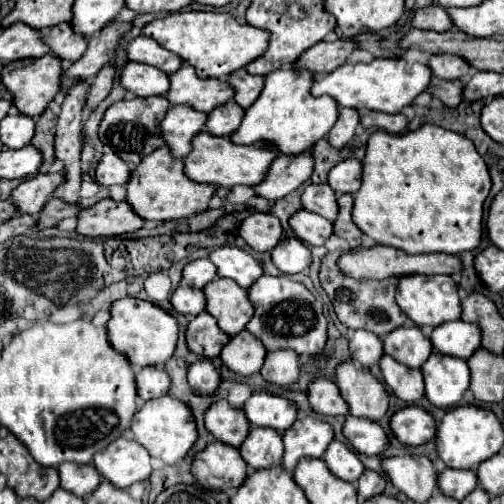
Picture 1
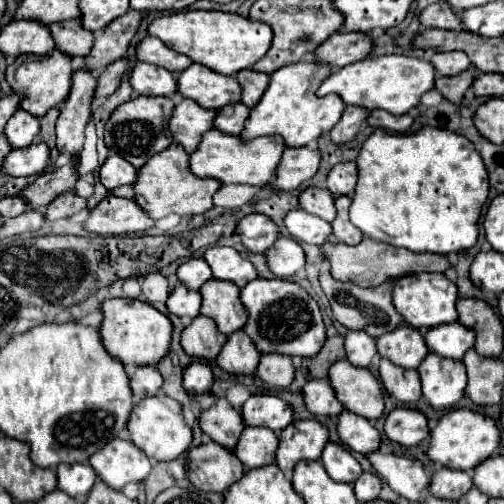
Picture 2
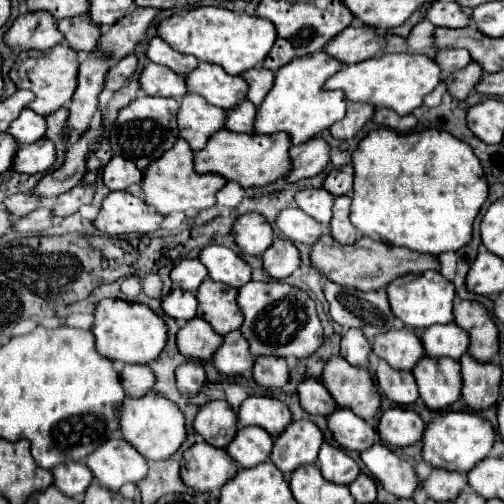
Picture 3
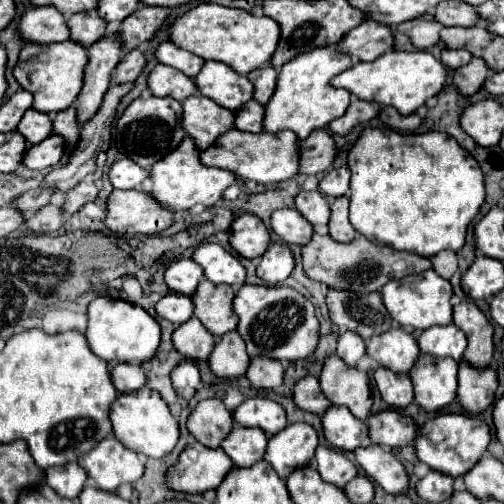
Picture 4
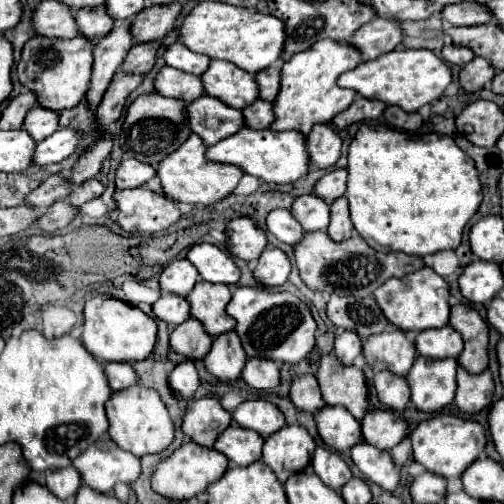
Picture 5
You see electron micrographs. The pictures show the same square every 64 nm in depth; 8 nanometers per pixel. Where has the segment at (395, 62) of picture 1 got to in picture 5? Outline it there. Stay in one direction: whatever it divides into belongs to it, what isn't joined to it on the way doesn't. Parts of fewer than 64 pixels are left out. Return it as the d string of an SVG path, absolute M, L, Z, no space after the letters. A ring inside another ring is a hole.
M392 50L372 62L360 62L354 70L344 72L338 78L338 86L350 88L364 98L380 100L388 106L400 106L406 112L416 112L420 106L438 100L450 82L450 68L430 50Z

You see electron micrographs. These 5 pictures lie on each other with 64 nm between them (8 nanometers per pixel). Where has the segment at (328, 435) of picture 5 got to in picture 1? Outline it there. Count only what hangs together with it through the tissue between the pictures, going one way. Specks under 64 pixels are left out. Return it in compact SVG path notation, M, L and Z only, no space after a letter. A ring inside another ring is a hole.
M346 416L344 436L350 440L350 444L354 446L356 452L366 454L366 456L382 454L384 448L388 446L388 436L382 430L382 426L368 418Z

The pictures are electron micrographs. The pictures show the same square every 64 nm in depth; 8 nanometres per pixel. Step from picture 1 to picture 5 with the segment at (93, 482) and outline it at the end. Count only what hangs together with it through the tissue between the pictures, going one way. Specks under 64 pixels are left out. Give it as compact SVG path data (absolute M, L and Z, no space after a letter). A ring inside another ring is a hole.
M74 466L58 468L58 470L48 470L44 474L46 474L46 486L60 500L72 500L76 496L76 492L80 490L80 486L82 486L80 472Z

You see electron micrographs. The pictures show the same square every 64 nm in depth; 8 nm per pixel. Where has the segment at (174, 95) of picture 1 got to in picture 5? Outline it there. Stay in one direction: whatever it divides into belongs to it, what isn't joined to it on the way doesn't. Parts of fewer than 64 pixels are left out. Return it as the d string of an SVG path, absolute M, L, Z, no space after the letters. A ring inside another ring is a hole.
M210 60L210 66L200 80L208 96L222 100L230 108L242 110L258 98L254 76L224 60Z

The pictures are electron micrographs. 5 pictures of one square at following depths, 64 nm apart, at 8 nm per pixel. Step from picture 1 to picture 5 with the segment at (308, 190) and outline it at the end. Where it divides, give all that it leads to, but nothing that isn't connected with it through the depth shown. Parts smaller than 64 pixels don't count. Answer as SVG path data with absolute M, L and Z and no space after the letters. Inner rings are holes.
M304 194L294 200L292 214L296 216L296 220L302 224L302 228L306 232L316 232L316 230L324 230L328 226L330 206L328 206L328 202L324 202L322 198L318 198L314 194Z

